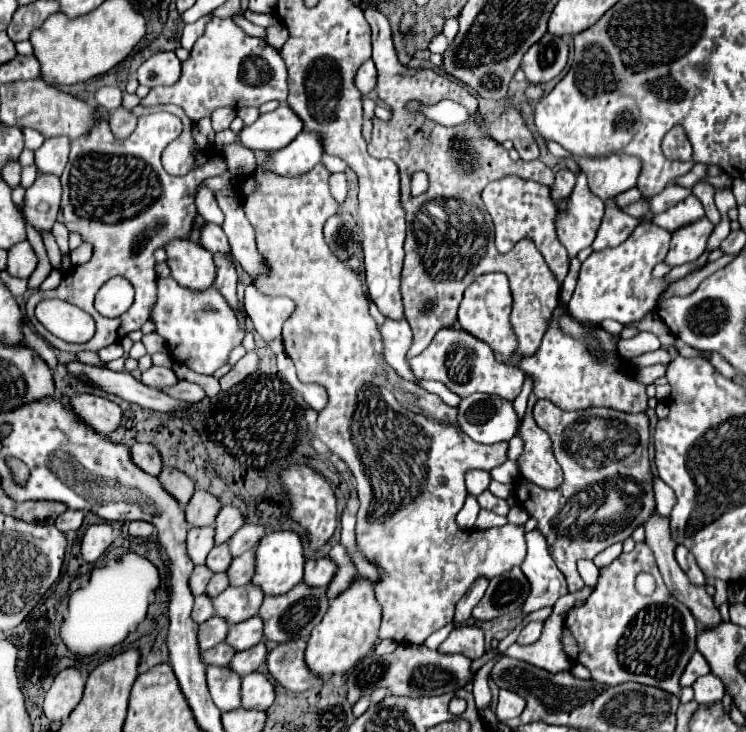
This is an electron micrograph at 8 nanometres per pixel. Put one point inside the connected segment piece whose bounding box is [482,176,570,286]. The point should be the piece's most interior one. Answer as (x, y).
(520, 208)

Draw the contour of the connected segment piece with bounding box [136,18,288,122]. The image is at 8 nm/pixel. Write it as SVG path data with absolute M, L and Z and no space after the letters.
M212 18L206 24L204 34L196 40L188 60L182 62L182 76L176 80L176 84L158 86L152 90L138 86L136 94L146 106L176 104L192 122L198 122L222 106L262 106L268 100L278 100L284 104L288 96L288 72L276 48L264 40L248 36L230 18Z

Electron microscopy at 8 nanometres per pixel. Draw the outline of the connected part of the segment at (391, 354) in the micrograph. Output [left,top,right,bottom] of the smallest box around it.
[382,318,416,382]

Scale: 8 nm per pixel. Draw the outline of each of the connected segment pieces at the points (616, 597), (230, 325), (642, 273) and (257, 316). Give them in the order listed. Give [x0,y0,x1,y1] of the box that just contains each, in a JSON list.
[[562,544,698,696],[150,278,246,376],[568,222,672,324],[244,284,294,340]]

